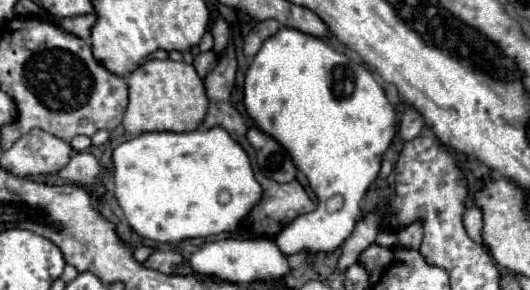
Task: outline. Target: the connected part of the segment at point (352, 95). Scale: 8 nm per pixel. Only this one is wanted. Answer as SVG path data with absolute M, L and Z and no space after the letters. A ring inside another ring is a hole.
M280 28L262 44L246 72L244 104L248 116L258 124L258 128L270 134L290 152L296 168L308 178L310 188L318 198L318 206L314 212L298 216L276 236L278 248L284 254L294 254L298 250L334 252L346 238L352 236L360 216L358 204L376 180L382 156L396 134L396 110L388 102L384 90L374 80L370 70L348 60L348 56L336 52L324 40L294 28ZM334 194L340 194L344 198L344 206L342 210L330 214L326 212L326 200Z

